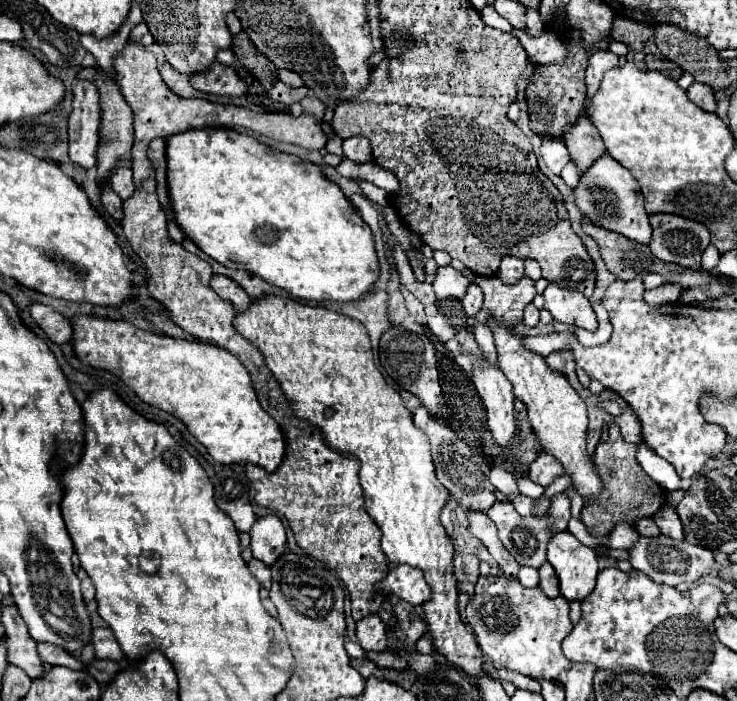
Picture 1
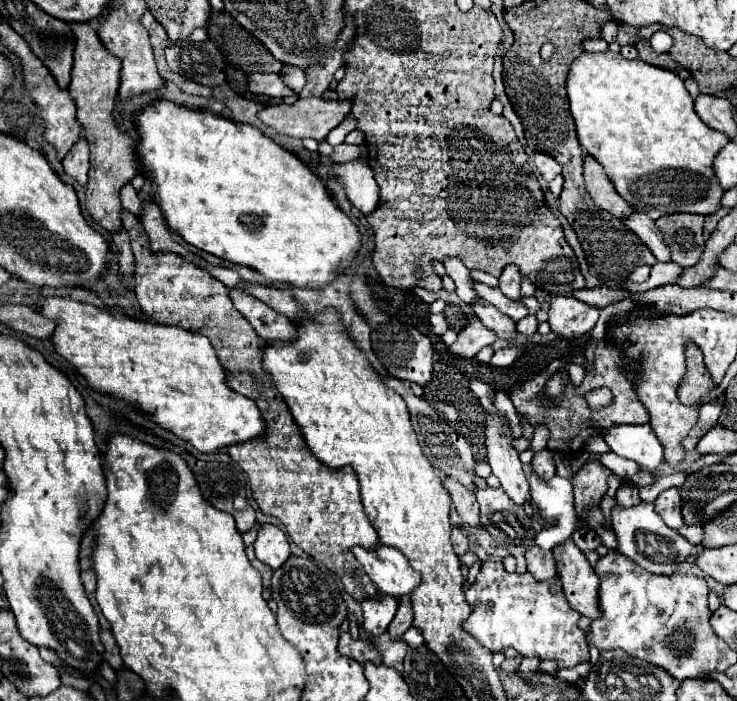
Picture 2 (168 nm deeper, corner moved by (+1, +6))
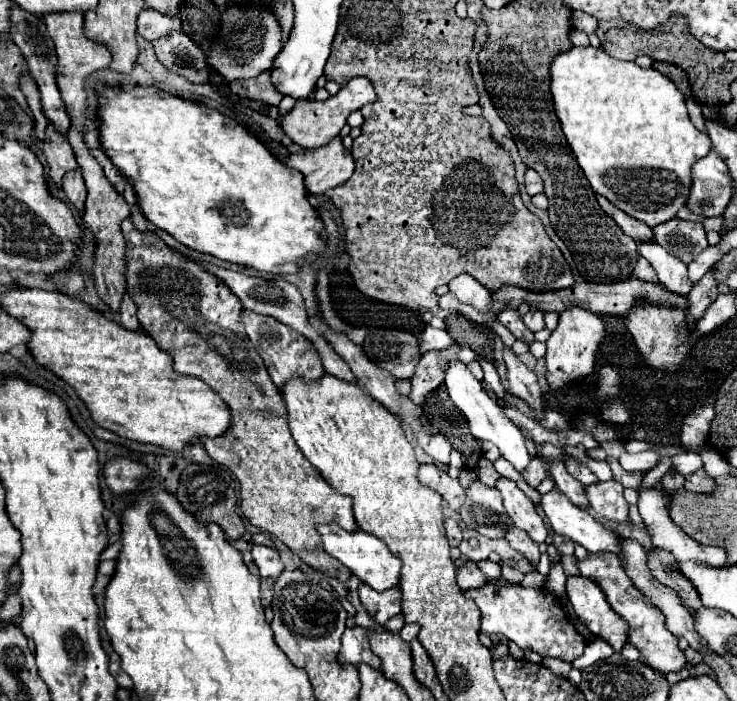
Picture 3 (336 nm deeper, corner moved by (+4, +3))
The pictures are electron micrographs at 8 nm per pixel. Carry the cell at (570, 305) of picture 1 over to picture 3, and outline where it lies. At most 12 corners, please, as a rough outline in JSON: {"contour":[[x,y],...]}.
{"contour":[[563,311],[547,341],[547,383],[559,393],[595,371],[599,315]]}

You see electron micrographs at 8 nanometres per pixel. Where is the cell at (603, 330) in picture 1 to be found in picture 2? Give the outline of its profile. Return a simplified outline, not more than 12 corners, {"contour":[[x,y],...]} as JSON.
{"contour":[[674,262],[652,266],[650,278],[642,284],[626,280],[630,292],[646,292],[658,286],[674,284],[682,266]]}

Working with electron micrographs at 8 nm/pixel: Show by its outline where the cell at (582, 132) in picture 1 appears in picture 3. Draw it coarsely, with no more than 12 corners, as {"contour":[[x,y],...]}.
{"contour":[[597,195],[599,205],[633,241],[655,241],[651,227]]}

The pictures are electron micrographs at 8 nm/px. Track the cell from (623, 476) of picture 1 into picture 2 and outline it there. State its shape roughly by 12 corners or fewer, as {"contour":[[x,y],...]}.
{"contour":[[586,462],[574,474],[574,506],[586,516],[608,490],[610,470]]}

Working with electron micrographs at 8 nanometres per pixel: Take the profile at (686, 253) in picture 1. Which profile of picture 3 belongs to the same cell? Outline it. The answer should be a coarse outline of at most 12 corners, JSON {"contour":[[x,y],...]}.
{"contour":[[671,219],[655,241],[689,263],[709,247],[697,221]]}

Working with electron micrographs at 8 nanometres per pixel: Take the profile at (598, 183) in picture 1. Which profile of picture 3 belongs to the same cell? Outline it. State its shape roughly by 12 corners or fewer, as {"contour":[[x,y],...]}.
{"contour":[[639,243],[657,271],[659,285],[687,297],[687,265],[659,243]]}

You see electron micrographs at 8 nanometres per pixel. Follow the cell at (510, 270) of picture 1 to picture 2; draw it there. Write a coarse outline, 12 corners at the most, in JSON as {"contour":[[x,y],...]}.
{"contour":[[508,264],[498,288],[510,298],[520,300],[518,266]]}

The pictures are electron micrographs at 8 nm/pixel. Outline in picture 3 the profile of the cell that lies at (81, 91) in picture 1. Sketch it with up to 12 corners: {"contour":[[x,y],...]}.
{"contour":[[79,169],[63,177],[63,191],[83,213],[87,189]]}

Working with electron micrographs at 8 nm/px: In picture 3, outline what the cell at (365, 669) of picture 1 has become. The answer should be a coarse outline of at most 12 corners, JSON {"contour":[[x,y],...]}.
{"contour":[[347,627],[341,661],[369,663],[381,669],[381,659],[369,647],[367,629]]}

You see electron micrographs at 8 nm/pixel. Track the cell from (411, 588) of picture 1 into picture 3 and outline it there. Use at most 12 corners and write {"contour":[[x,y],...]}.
{"contour":[[317,525],[325,551],[375,591],[399,583],[401,563],[381,539]]}

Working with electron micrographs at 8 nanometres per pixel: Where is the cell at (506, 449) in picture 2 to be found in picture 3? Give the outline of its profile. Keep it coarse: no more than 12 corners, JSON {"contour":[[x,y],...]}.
{"contour":[[507,477],[497,489],[513,525],[535,543],[547,527],[533,501]]}

